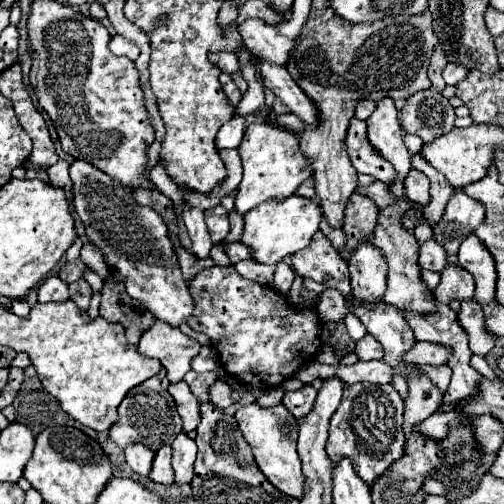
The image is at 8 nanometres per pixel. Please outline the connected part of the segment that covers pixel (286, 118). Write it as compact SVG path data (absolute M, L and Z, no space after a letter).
M292 113L278 117L278 119L276 119L276 123L278 123L280 127L286 127L286 129L294 131L294 133L300 133L300 131L304 129L304 123L302 123L302 121L300 121L296 115L292 115Z

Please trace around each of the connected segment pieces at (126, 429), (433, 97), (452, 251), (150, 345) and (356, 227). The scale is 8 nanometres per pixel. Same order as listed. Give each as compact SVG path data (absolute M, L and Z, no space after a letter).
M150 377L148 381L144 381L138 387L128 391L128 395L124 397L124 401L118 407L118 423L110 429L112 429L112 431L108 431L110 439L122 449L130 443L142 443L148 449L158 451L164 443L170 445L172 439L176 439L176 435L180 435L182 421L176 411L172 395L160 385L158 377Z
M434 87L408 97L404 109L400 111L400 123L406 133L418 133L422 129L424 143L452 131L454 119L456 115L448 99Z
M454 191L444 217L434 227L434 239L446 249L448 255L456 255L464 237L484 221L484 205L470 199L464 191Z
M156 321L144 331L138 351L146 357L156 357L166 367L170 383L178 383L190 371L190 361L198 355L200 343L186 337L178 327Z
M354 193L348 199L344 219L342 219L342 231L346 233L346 245L344 245L344 251L340 251L340 257L344 261L350 259L354 247L358 247L360 241L370 237L370 233L374 231L376 219L378 219L376 213L378 213L376 203L368 199L366 195Z

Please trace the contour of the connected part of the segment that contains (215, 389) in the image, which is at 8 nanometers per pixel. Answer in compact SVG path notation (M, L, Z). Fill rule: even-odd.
M214 381L214 383L210 385L210 389L208 389L208 395L210 395L210 401L212 401L214 405L222 407L222 409L226 409L226 407L232 405L232 401L228 399L228 397L230 397L230 385L224 383L224 381ZM222 397L228 399L228 401L222 401Z

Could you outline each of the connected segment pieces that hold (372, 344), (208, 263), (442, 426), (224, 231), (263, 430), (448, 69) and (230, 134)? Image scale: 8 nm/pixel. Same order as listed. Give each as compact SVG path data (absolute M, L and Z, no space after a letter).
M366 335L364 339L360 339L356 343L356 355L358 355L360 361L382 359L384 357L384 349L380 347L380 343L376 339L372 339L372 335Z
M180 242L176 247L176 254L185 281L189 281L200 270L214 266L214 261L210 257L204 260L197 260L191 253L184 249Z
M448 411L448 413L434 413L434 415L430 415L428 419L424 419L424 423L420 423L420 427L418 427L418 431L422 433L422 435L426 435L428 439L436 439L436 441L442 441L446 435L448 435L448 427L450 425L456 425L456 423L460 423L458 421L458 415L464 415L464 413L460 413L460 411Z
M216 205L216 207L206 209L204 213L206 213L206 225L208 225L208 231L212 235L212 241L214 243L224 241L226 235L228 235L228 231L230 231L228 211L222 205Z
M256 401L240 407L236 411L236 421L238 427L250 445L254 453L254 461L258 469L268 477L268 481L282 493L300 499L302 489L304 489L304 475L300 469L300 459L296 453L296 423L298 419L284 407L284 405L274 405L274 407L260 407Z
M448 63L444 67L444 81L446 81L446 85L456 85L466 75L468 75L468 69L466 67L460 67L458 63Z
M234 115L230 119L230 123L226 123L218 137L216 137L216 147L217 149L231 149L237 148L240 145L240 139L244 135L244 117L240 115Z

